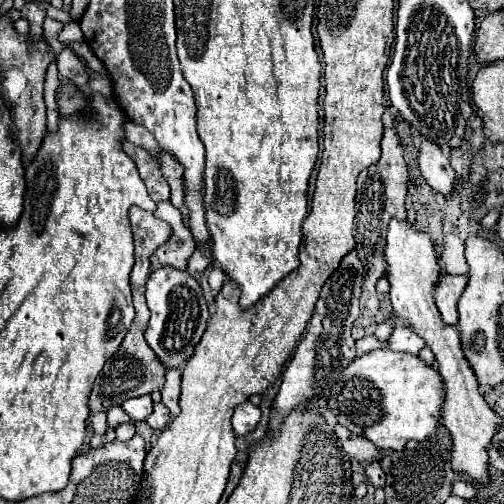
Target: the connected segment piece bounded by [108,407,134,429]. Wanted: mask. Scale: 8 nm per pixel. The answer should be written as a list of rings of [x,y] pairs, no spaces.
[[[122,407],[110,409],[110,411],[108,411],[108,425],[110,425],[112,429],[116,429],[120,423],[134,423],[134,421],[132,421],[130,417],[126,417],[126,413],[124,413]]]

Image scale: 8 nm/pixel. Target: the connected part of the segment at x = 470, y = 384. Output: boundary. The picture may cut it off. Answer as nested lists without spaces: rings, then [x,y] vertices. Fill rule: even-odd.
[[[390,221],[388,227],[388,243],[384,257],[388,261],[388,281],[390,281],[390,299],[392,307],[396,311],[396,317],[390,319],[390,327],[376,327],[374,335],[378,339],[388,339],[390,331],[396,327],[408,327],[414,329],[416,335],[420,335],[426,345],[432,349],[436,355],[438,363],[438,373],[444,383],[444,405],[442,405],[442,419],[446,429],[452,433],[454,447],[452,447],[452,463],[454,471],[460,471],[468,475],[472,481],[476,481],[480,487],[488,485],[488,445],[496,429],[500,427],[502,419],[486,405],[482,399],[482,393],[478,391],[478,381],[474,377],[474,371],[470,369],[468,361],[462,357],[462,347],[460,347],[460,337],[456,327],[444,325],[432,291],[438,279],[440,265],[436,261],[434,245],[430,241],[428,233],[418,233],[412,229],[410,221]]]

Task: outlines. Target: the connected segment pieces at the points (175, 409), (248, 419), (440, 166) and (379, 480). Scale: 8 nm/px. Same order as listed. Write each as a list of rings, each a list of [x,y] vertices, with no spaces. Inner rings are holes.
[[[168,369],[164,389],[160,391],[162,393],[162,403],[168,407],[172,419],[180,413],[180,405],[178,405],[178,399],[180,399],[180,373],[182,373],[180,369]]]
[[[250,401],[240,403],[234,407],[234,415],[232,415],[232,429],[236,435],[246,435],[250,431],[256,429],[260,421],[260,409],[256,405],[252,405]]]
[[[422,137],[418,149],[418,165],[432,189],[440,191],[442,195],[450,195],[454,187],[454,169],[450,167],[450,161],[442,153],[442,149],[428,137]]]
[[[374,461],[372,465],[366,467],[366,477],[368,477],[368,481],[374,487],[384,487],[386,485],[386,475],[384,475],[384,471],[382,471],[382,467],[380,467],[378,461]]]

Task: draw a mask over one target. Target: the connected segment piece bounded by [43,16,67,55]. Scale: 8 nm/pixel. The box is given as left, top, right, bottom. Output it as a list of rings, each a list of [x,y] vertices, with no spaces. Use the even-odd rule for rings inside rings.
[[[48,16],[45,18],[45,23],[43,25],[45,37],[50,47],[52,47],[54,53],[57,55],[62,51],[62,49],[64,49],[64,47],[67,47],[65,42],[61,42],[58,39],[58,34],[61,31],[62,27],[62,23]],[[62,43],[64,43],[64,47],[62,47]]]

